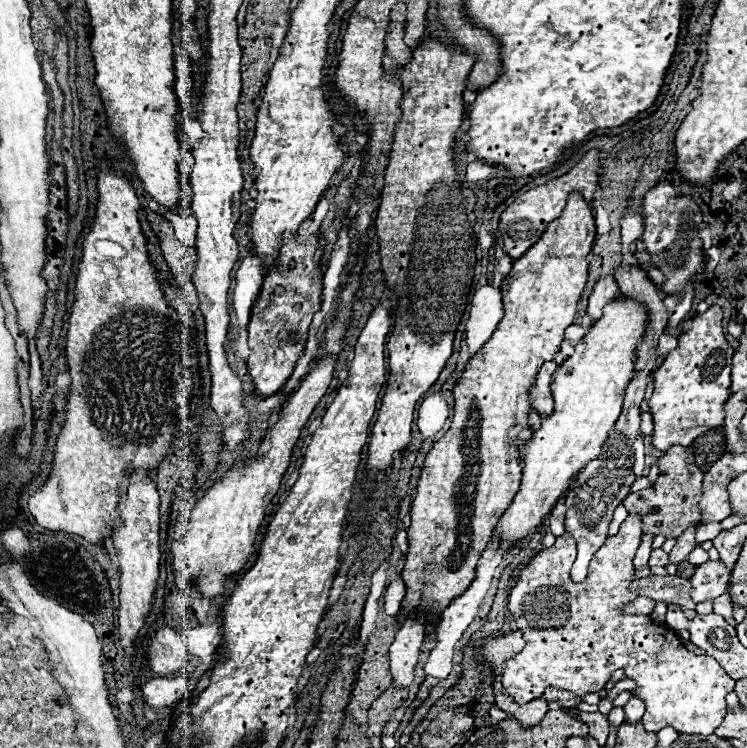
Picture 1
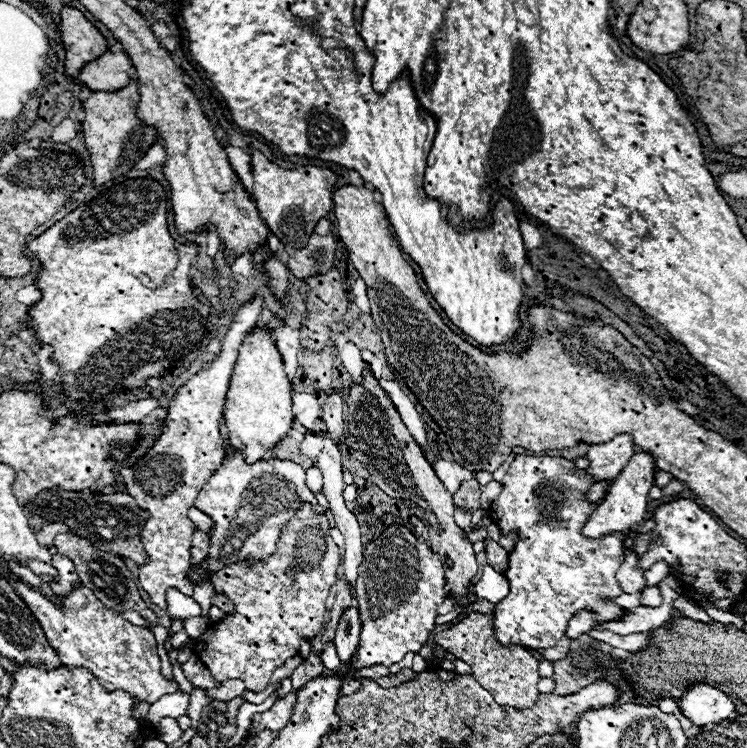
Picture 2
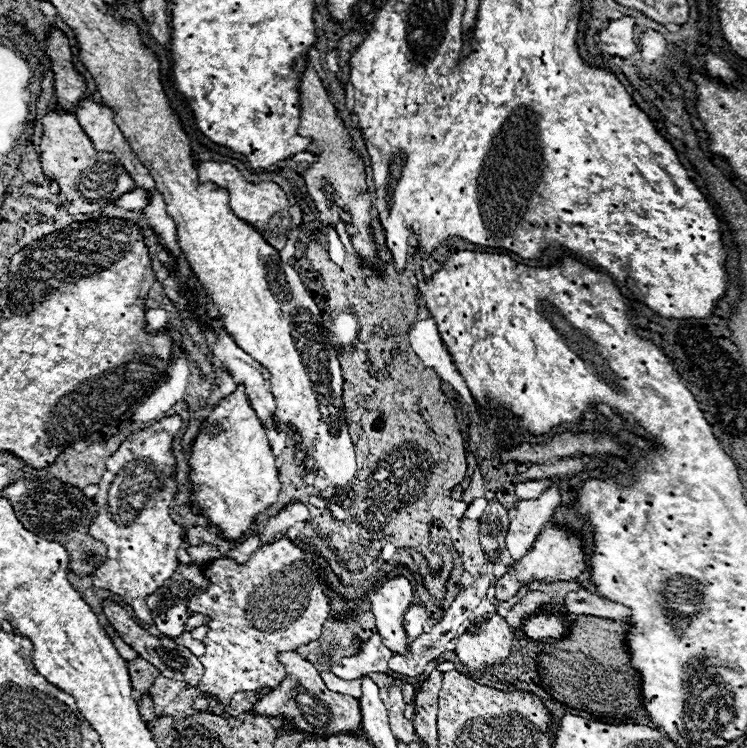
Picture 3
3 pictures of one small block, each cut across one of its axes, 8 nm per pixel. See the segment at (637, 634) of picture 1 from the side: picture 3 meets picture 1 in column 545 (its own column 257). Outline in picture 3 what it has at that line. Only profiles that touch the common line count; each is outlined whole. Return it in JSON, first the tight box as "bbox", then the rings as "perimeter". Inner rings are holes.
{"bbox":[188,538,330,704],"perimeter":[[[280,538],[258,548],[244,564],[236,564],[228,558],[212,560],[204,566],[204,576],[210,580],[208,590],[196,592],[188,602],[190,614],[204,614],[210,618],[206,624],[208,634],[204,638],[206,652],[200,656],[204,666],[200,690],[214,692],[220,698],[220,704],[228,704],[238,692],[254,692],[266,686],[274,690],[286,674],[284,666],[276,660],[276,654],[296,650],[298,646],[316,640],[322,634],[324,622],[328,620],[330,606],[324,594],[324,586],[318,582],[312,554],[302,546],[294,546],[292,540]]]}

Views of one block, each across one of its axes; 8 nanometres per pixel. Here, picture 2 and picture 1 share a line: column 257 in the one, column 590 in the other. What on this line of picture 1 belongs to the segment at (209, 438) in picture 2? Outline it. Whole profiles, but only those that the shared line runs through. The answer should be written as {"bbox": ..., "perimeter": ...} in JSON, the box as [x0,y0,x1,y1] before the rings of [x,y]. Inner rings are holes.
{"bbox":[588,276,620,322],"perimeter":[[[604,276],[598,280],[598,284],[594,286],[594,292],[588,300],[588,316],[592,322],[596,322],[600,316],[602,316],[602,310],[606,304],[614,302],[620,298],[620,288],[616,286],[614,278],[610,276]]]}

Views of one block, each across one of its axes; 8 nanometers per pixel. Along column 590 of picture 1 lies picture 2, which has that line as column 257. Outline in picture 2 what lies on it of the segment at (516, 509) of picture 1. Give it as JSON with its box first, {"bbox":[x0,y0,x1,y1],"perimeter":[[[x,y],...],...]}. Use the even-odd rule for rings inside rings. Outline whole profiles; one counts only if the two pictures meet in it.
{"bbox":[224,328,294,464],"perimeter":[[[252,328],[238,350],[234,362],[234,372],[230,376],[226,406],[224,406],[224,426],[228,440],[234,448],[240,448],[246,460],[252,464],[268,454],[270,448],[286,436],[294,422],[292,414],[292,384],[284,372],[282,356],[266,328]]]}

